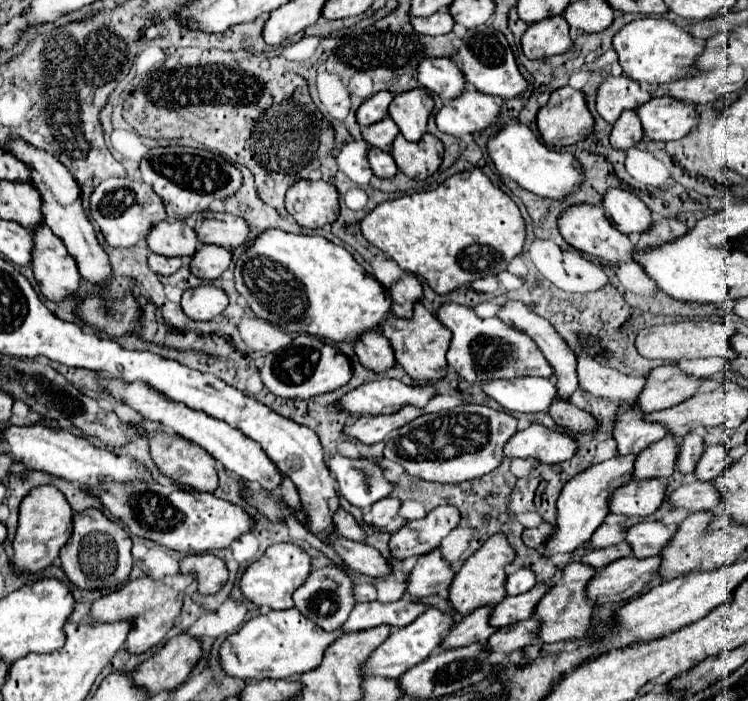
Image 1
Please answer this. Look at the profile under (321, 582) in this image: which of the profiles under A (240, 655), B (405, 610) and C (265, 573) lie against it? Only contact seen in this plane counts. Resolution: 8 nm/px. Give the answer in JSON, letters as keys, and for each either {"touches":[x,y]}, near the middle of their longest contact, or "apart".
{"A":{"touches":[315,622]},"B":{"touches":[349,614]},"C":{"touches":[299,587]}}

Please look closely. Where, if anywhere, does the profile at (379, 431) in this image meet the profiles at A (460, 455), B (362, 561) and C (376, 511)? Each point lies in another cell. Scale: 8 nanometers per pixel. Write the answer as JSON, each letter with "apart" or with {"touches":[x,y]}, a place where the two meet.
{"A":{"touches":[403,426]},"B":"apart","C":"apart"}

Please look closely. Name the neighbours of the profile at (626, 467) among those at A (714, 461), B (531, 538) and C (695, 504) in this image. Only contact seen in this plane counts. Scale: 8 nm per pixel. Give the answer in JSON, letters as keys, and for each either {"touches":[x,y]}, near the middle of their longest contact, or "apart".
{"A":"apart","B":{"touches":[548,539]},"C":"apart"}

